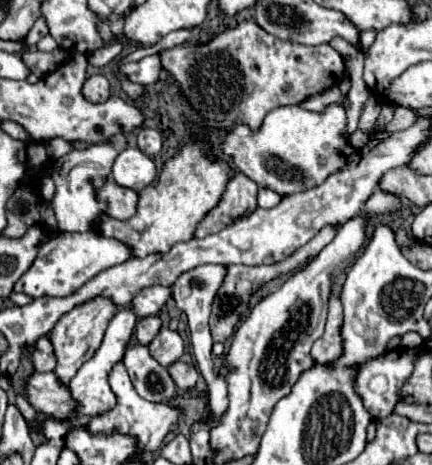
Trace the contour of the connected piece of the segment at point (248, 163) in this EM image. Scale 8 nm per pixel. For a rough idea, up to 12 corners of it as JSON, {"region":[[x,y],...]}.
{"region":[[274,108],[218,146],[280,196],[320,186],[356,154],[346,108]]}

